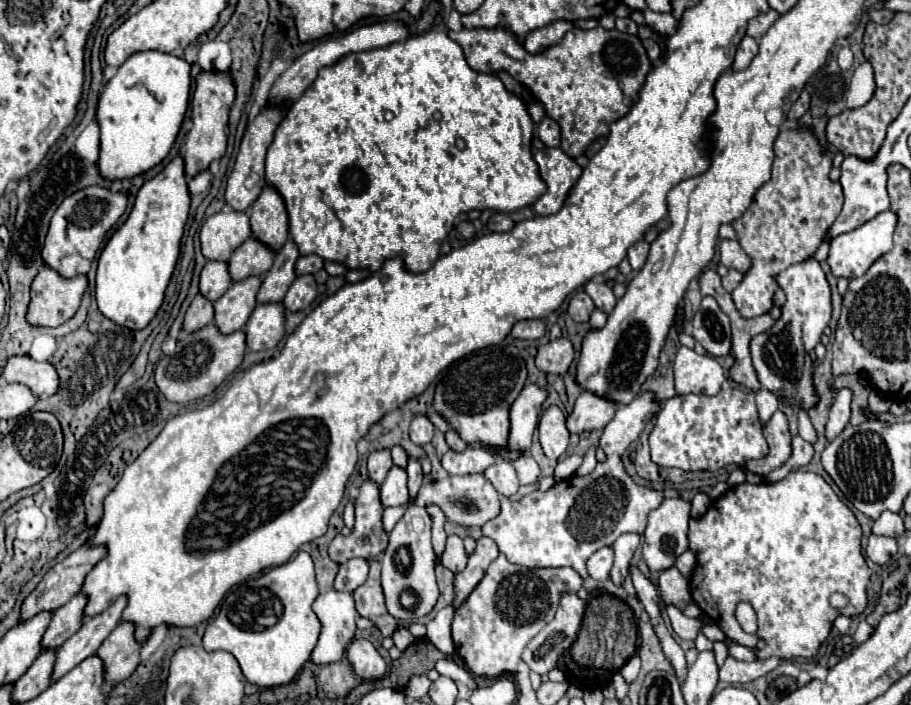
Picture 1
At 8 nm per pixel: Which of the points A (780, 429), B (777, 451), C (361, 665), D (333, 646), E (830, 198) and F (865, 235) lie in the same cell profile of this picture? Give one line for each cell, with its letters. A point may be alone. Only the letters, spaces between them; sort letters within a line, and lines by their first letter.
A B
C
D
E
F

